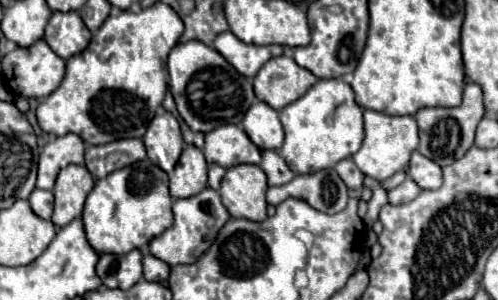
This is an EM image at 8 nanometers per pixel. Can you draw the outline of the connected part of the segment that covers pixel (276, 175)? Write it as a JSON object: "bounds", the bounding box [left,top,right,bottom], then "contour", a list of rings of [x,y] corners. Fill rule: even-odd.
{"bounds":[259,150,295,186],"contour":[[[265,150],[263,152],[263,160],[261,160],[259,166],[267,174],[269,186],[287,184],[287,182],[291,182],[291,178],[295,178],[295,174],[289,170],[285,160],[275,150]]]}

